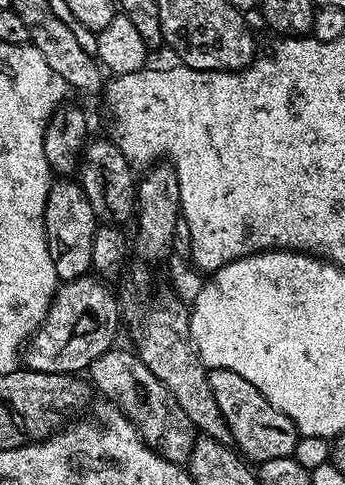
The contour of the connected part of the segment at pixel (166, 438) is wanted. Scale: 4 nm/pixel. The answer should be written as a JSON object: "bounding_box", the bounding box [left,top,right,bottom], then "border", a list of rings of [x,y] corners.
{"bounding_box":[89,349,197,464],"border":[[[109,349],[101,356],[97,356],[97,360],[93,360],[89,368],[90,385],[94,389],[96,386],[105,397],[116,402],[112,403],[120,411],[125,412],[125,416],[134,424],[135,430],[143,437],[144,444],[150,450],[170,462],[186,464],[195,447],[197,437],[195,425],[191,423],[189,416],[185,416],[181,404],[177,404],[173,392],[169,392],[169,388],[165,388],[165,384],[161,384],[157,376],[149,372],[149,368],[145,368],[145,364],[134,349],[119,349]]]}

